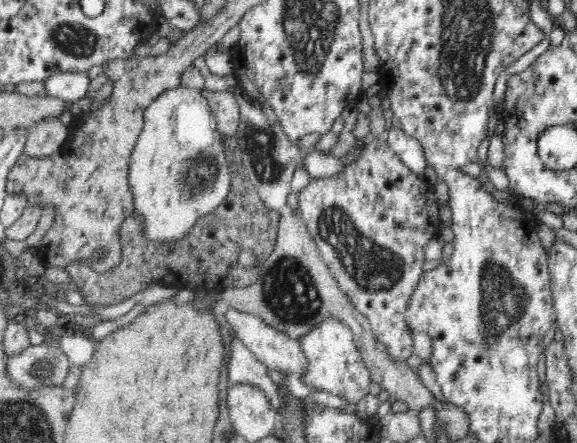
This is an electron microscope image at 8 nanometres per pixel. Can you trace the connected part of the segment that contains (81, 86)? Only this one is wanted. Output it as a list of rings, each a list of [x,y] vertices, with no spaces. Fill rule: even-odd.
[[[62,72],[46,79],[45,90],[47,95],[73,103],[86,95],[91,81],[86,72]]]

